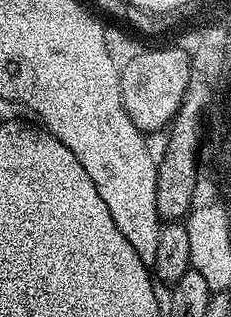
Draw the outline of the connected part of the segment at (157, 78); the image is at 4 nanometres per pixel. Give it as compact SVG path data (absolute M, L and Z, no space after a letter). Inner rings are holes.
M169 48L146 50L136 55L127 66L123 65L120 70L120 96L132 124L143 132L162 130L166 126L165 118L169 118L171 110L178 104L185 82L186 59Z

